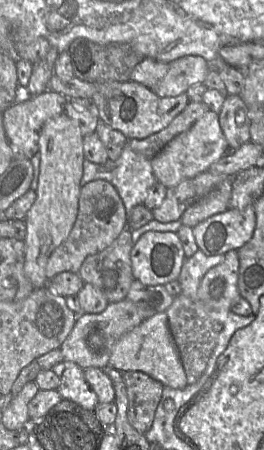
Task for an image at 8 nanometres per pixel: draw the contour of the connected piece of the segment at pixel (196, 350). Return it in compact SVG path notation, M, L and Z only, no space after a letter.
M230 250L224 255L224 261L211 268L203 277L195 299L178 295L166 310L168 326L179 349L189 385L196 383L206 370L223 328L223 325L210 315L211 311L231 311L232 305L242 298L238 288L238 251Z

